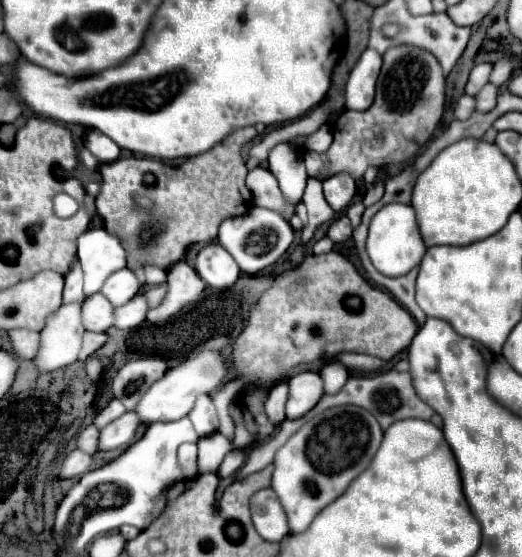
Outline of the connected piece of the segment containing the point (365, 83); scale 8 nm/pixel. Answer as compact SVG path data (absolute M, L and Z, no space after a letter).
M368 47L348 73L348 81L344 85L346 109L364 111L370 107L380 67L382 67L382 55Z

